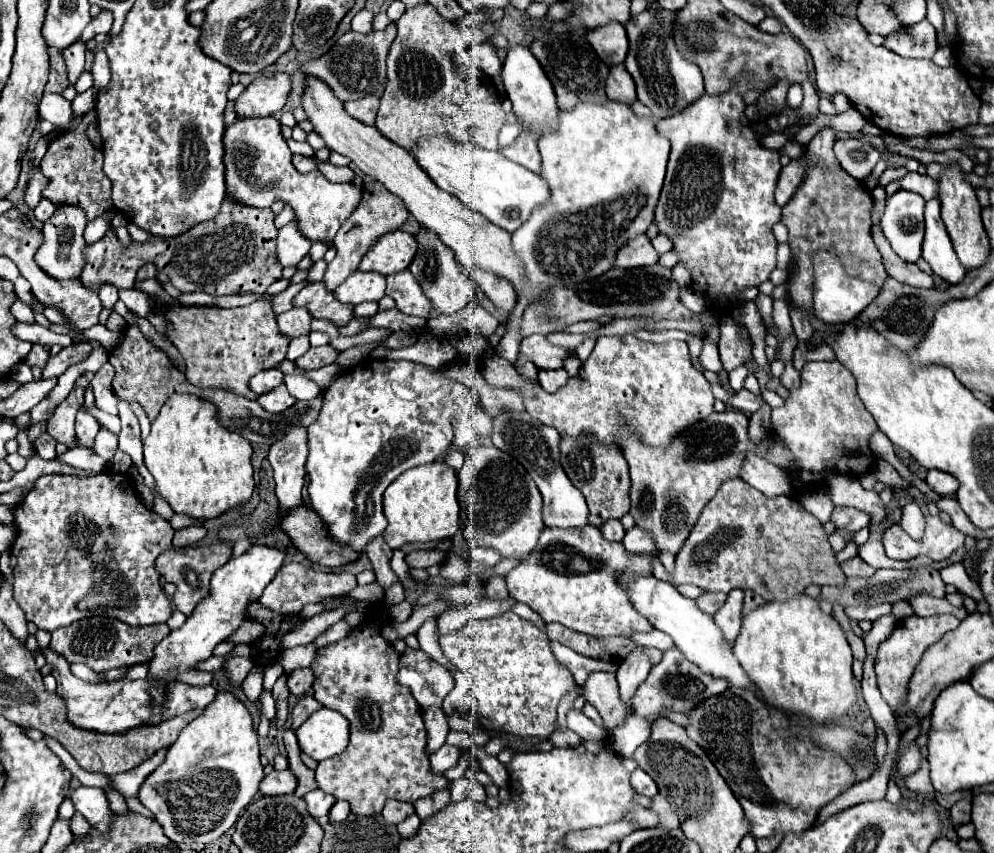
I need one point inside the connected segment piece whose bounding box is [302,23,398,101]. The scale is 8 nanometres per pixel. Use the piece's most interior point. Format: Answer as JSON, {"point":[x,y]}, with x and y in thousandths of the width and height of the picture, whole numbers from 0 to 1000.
{"point":[357,77]}

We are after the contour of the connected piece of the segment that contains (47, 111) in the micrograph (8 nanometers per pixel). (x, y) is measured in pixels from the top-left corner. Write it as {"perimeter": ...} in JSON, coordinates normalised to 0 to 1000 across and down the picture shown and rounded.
{"perimeter":[[[44,109],[42,118],[38,123],[38,135],[44,142],[54,144],[56,149],[68,147],[72,142],[72,121],[68,116],[64,116],[62,111]]]}

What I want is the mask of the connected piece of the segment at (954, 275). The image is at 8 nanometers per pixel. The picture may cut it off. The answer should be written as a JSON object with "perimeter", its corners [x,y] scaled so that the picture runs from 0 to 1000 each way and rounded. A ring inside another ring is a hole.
{"perimeter":[[[940,231],[932,236],[930,247],[931,275],[928,301],[936,308],[940,322],[948,325],[956,334],[964,334],[972,325],[972,315],[962,301],[954,271],[946,257],[946,236]]]}

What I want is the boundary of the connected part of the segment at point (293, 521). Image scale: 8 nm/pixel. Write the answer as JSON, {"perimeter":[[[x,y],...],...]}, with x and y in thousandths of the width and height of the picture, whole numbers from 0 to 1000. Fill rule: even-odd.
{"perimeter":[[[302,592],[298,599],[294,599],[284,608],[284,623],[292,627],[298,641],[314,660],[328,665],[342,665],[358,655],[354,646],[350,646],[344,639],[338,639],[328,630],[316,597],[308,597],[306,592]]]}

